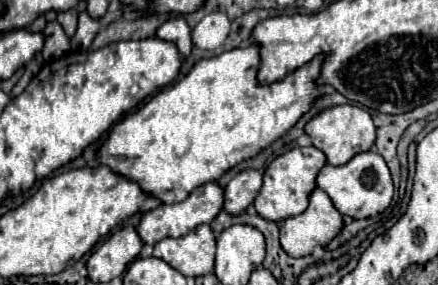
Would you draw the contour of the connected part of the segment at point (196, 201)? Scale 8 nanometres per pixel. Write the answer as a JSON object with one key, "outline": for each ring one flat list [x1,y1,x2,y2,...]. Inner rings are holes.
{"outline":[[205,183,201,187,197,187,185,201,175,203,175,205,159,205,151,211,147,211,137,227,139,237,143,239,145,245,155,245,157,241,165,239,165,237,181,237,187,235,189,231,193,231,197,225,203,223,211,223,211,219,223,209,223,189,217,183]]}

